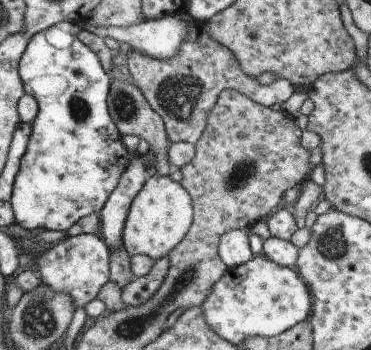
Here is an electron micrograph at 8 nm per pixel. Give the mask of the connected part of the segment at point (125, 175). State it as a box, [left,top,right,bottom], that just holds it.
[98,157,148,247]

